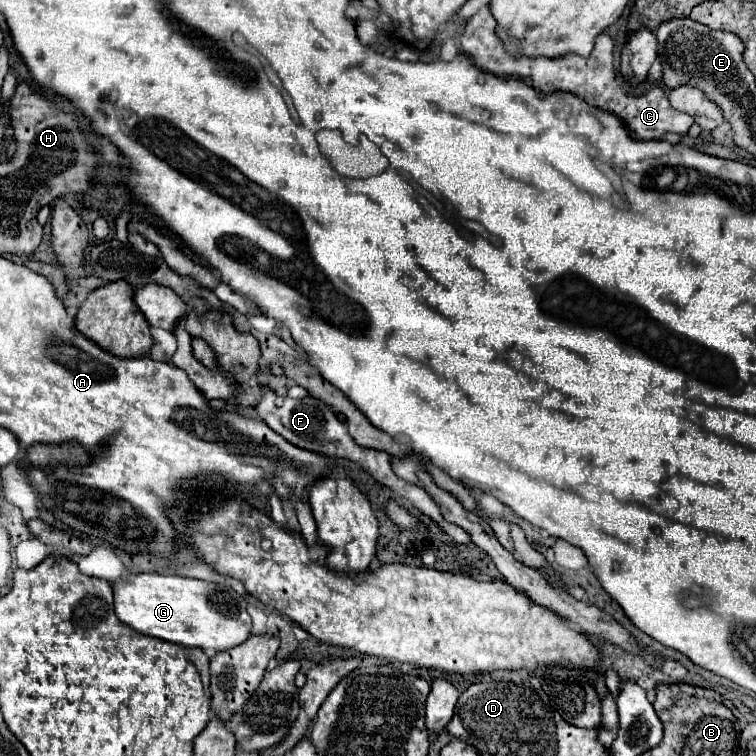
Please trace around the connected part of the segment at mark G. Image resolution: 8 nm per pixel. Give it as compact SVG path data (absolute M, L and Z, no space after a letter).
M128 574L122 580L112 582L114 588L114 608L116 616L130 628L156 636L182 646L214 648L218 652L230 650L252 636L252 618L248 614L248 602L236 590L226 588L218 582L186 578L186 576L160 576L160 574Z

